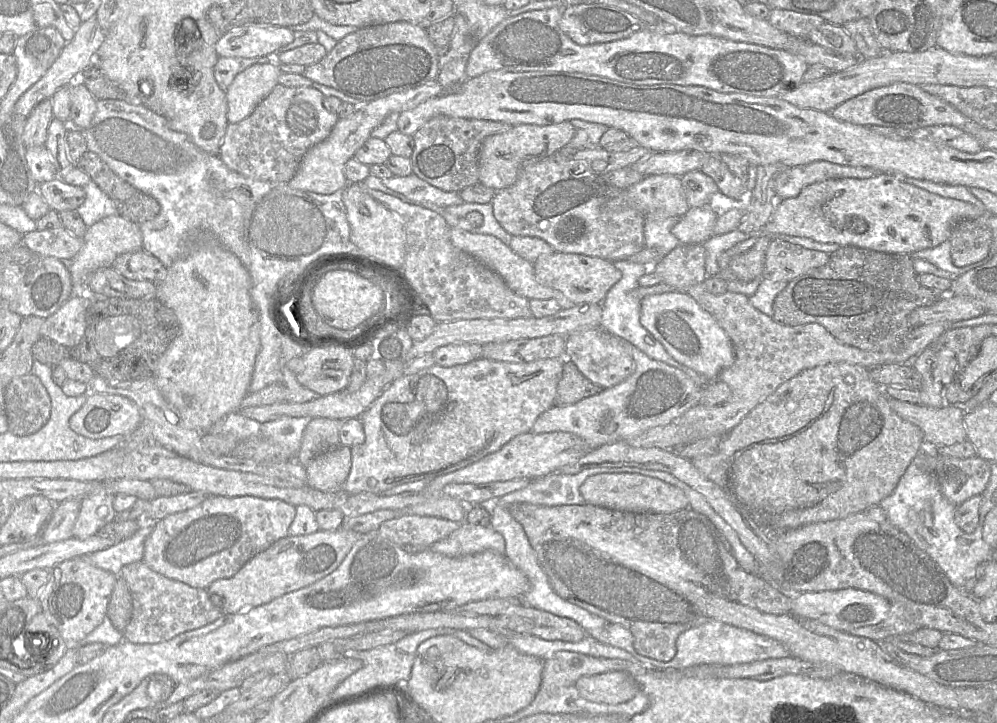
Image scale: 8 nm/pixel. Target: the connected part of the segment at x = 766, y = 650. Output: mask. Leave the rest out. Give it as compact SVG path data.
M713 621L681 633L676 641L676 654L670 661L653 659L652 662L661 662L666 665L666 669L662 670L678 670L702 664L746 664L788 656L790 654L784 645L774 639L723 622Z

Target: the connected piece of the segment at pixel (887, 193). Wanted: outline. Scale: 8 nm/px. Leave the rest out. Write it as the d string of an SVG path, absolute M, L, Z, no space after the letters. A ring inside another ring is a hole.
M882 172L867 179L829 179L806 187L796 197L778 200L772 218L759 232L756 244L747 252L734 257L729 268L733 279L739 281L748 282L763 277L768 247L778 236L806 237L841 247L856 246L878 252L912 255L950 239L953 228L960 221L973 220L981 215L981 211L968 202L928 192L897 179L894 174Z

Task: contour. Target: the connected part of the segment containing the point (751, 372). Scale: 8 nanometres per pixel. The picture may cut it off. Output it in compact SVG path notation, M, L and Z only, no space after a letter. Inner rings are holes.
M704 283L693 285L686 292L725 330L734 346L735 361L719 374L719 379L731 389L731 399L712 407L695 405L678 418L681 424L689 422L694 428L693 431L688 431L688 440L682 446L711 436L724 436L780 385L806 369L839 362L857 364L867 369L910 363L942 335L950 324L938 321L913 328L904 343L899 346L899 350L872 352L839 342L818 323L799 326L781 324L757 310L750 303L749 297L742 293L727 291L723 294L713 294Z

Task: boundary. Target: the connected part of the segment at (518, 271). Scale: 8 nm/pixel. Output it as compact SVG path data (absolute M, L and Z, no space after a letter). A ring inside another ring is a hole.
M458 227L450 228L450 239L458 249L472 255L484 265L496 272L516 294L527 299L556 299L565 303L564 295L556 289L548 287L539 282L535 276L533 264L520 257L510 246L504 244L500 239L489 234L478 234L463 230Z

